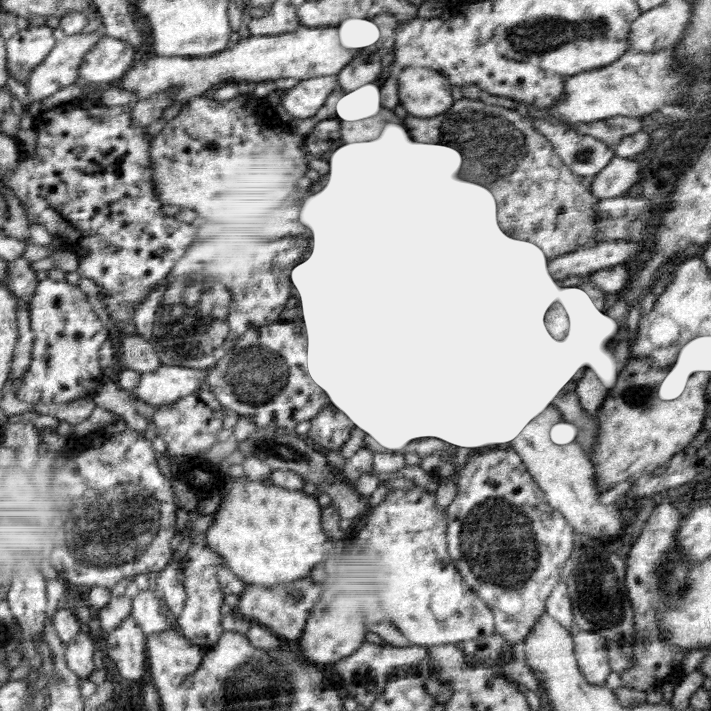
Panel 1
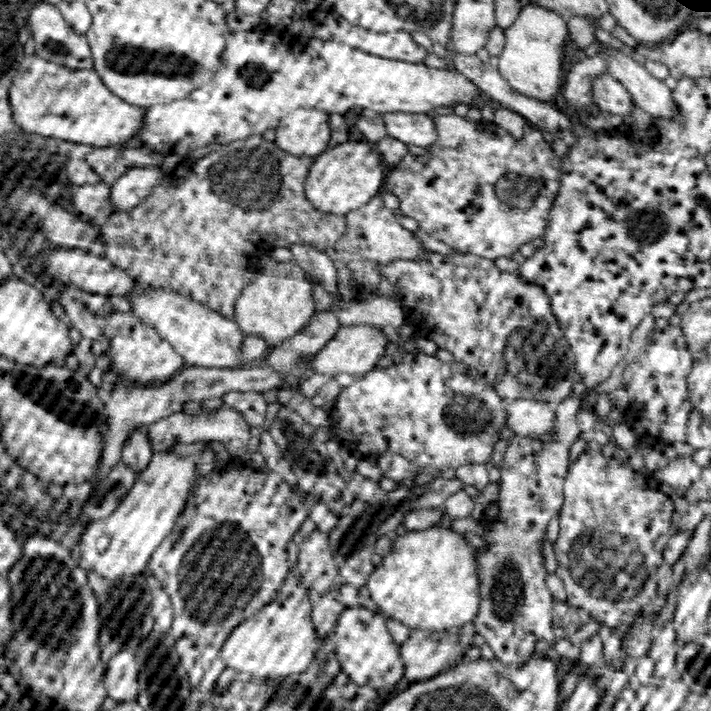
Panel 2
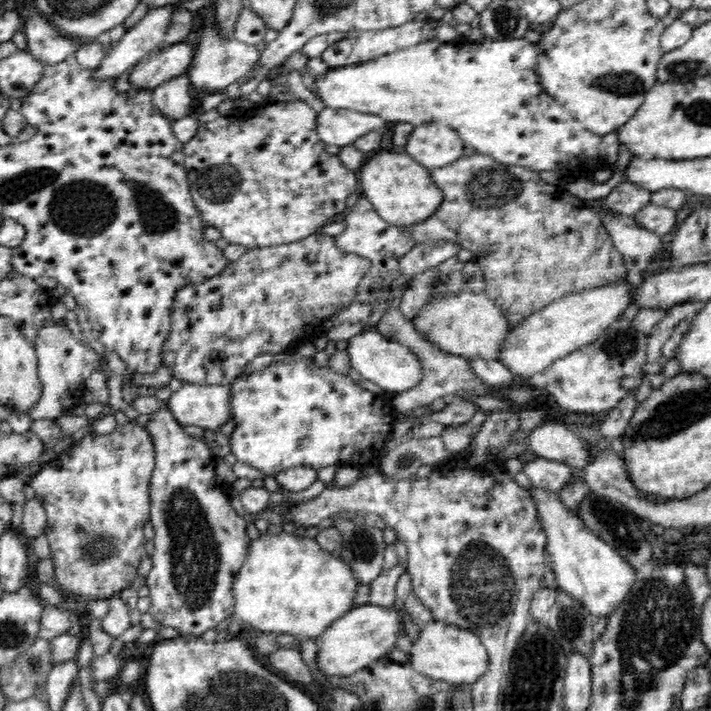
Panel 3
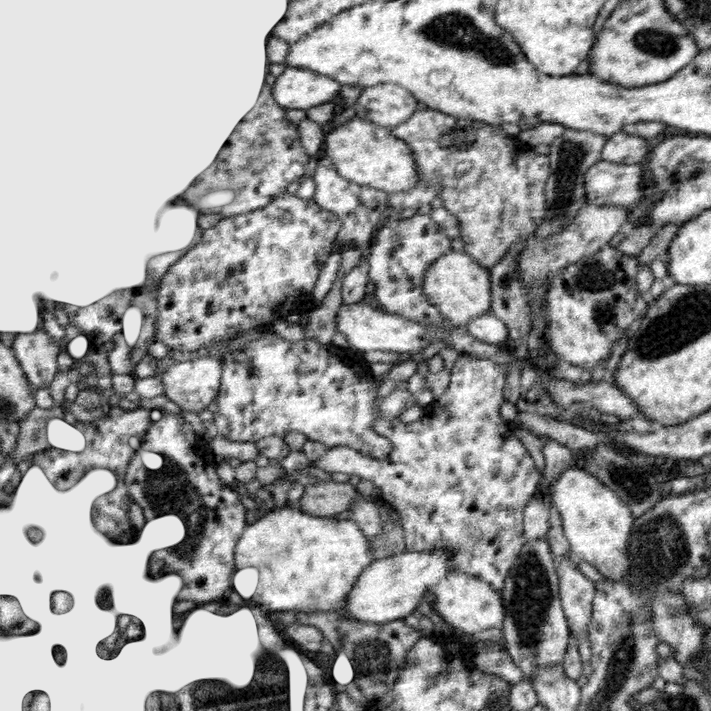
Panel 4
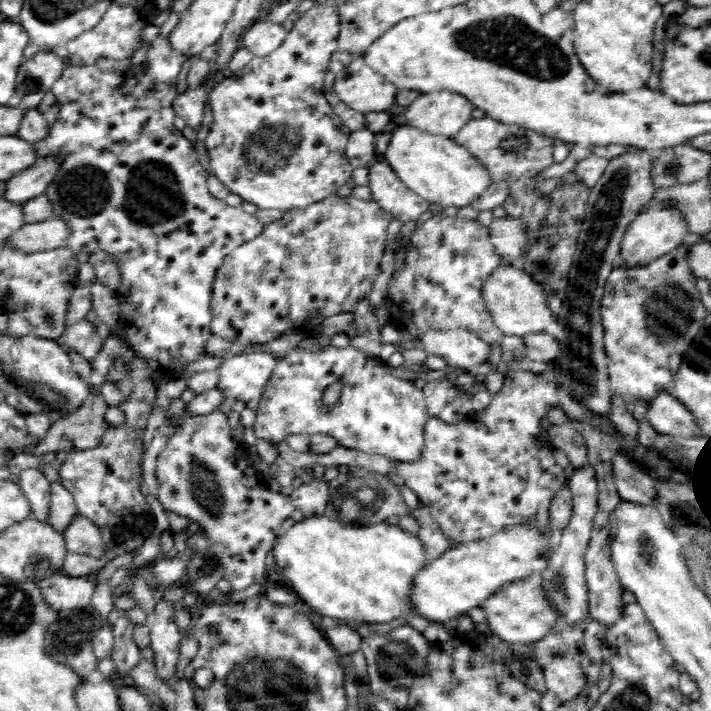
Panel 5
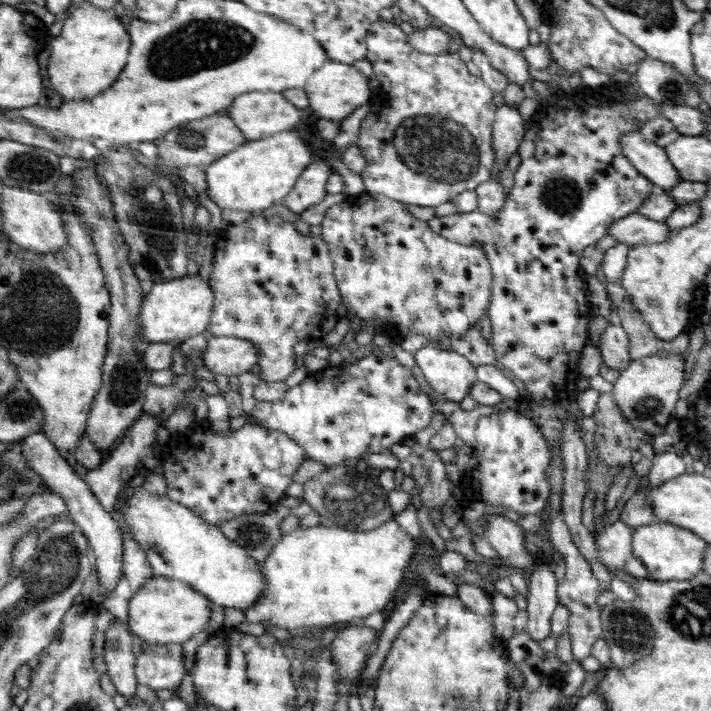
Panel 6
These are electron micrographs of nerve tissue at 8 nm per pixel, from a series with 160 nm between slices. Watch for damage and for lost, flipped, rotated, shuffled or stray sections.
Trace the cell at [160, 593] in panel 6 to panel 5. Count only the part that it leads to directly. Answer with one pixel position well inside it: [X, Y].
[519, 612]

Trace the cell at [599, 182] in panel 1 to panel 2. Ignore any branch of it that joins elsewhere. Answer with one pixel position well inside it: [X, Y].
[93, 200]

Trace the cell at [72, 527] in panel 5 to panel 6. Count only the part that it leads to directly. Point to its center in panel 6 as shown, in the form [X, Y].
[613, 543]

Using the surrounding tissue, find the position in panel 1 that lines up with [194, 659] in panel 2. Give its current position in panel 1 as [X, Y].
[525, 629]

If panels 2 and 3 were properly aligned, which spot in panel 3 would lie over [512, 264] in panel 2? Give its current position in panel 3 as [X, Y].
[214, 255]

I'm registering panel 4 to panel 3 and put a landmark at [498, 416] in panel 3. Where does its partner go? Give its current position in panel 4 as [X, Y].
[472, 364]

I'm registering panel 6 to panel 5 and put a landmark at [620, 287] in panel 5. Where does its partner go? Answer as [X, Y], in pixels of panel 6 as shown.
[90, 287]

